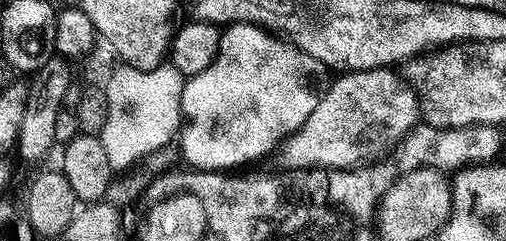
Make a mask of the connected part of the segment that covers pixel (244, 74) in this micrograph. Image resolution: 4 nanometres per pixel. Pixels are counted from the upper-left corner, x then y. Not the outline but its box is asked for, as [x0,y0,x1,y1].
[179,22,319,172]

